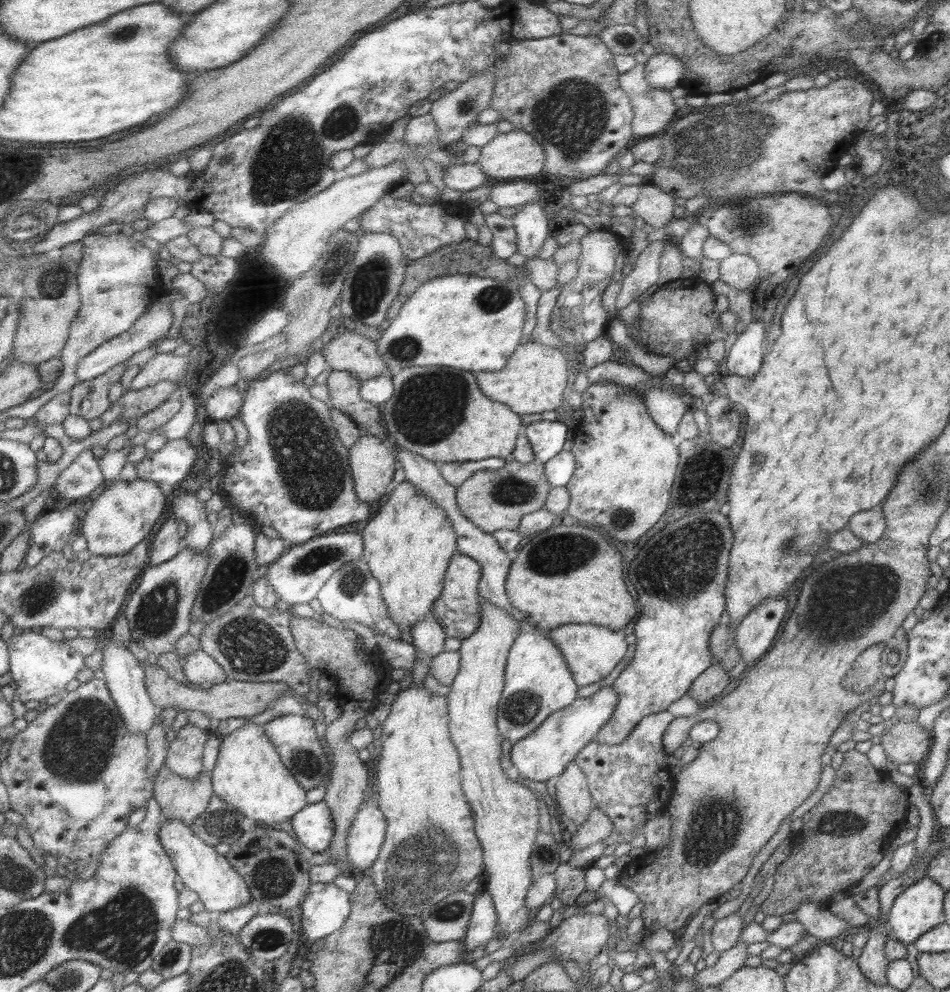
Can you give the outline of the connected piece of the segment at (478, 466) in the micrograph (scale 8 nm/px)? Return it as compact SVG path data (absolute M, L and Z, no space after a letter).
M492 456L491 458L475 461L449 461L439 464L438 469L445 482L449 483L451 486L458 487L474 472L483 469L497 470L504 464L505 459Z

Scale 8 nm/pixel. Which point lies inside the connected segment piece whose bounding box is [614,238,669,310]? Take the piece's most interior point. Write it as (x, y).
(645, 272)

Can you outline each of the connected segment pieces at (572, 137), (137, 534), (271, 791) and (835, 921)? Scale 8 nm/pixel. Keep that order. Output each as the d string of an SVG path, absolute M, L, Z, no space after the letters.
M560 32L541 39L509 42L503 67L494 74L488 107L497 112L499 119L527 131L543 146L544 170L547 174L566 176L576 181L599 175L613 156L621 154L635 140L630 127L634 115L632 106L618 85L619 72L614 67L613 55L598 36L593 35L573 36Z
M117 480L107 488L101 487L92 495L92 503L85 512L80 532L87 550L93 556L120 555L129 552L148 536L151 527L168 507L168 498L154 482Z
M247 721L221 740L215 766L210 773L212 793L220 800L251 818L255 824L267 824L268 827L289 822L290 816L307 804L306 791L281 764L262 726Z
M806 900L799 904L798 909L793 912L796 916L795 920L799 921L809 934L816 936L821 942L832 942L854 930L846 921L827 909L823 909L821 904L806 902Z

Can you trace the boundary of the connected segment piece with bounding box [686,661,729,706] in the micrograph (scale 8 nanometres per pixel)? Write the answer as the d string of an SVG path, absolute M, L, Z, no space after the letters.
M712 662L687 689L687 696L693 698L699 705L706 705L720 694L721 690L729 683L728 672L725 672L718 662Z

